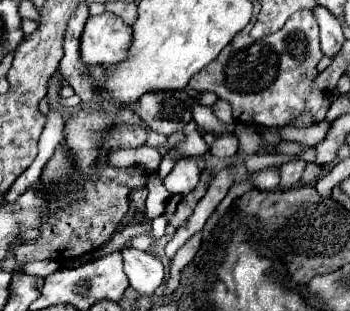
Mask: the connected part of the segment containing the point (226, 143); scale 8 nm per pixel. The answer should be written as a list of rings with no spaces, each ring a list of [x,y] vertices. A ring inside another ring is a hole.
[[[221,136],[211,144],[209,152],[217,158],[231,158],[233,152],[237,152],[237,138],[235,136]]]

